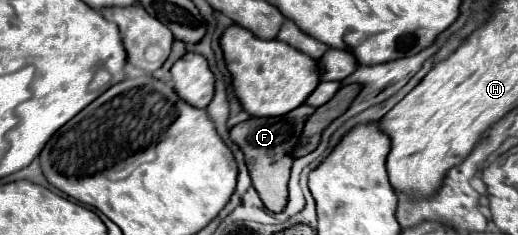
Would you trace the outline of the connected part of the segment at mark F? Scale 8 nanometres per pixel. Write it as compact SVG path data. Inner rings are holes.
M303 105L281 117L253 117L231 129L231 139L245 153L253 187L271 213L279 213L287 205L287 181L293 165L291 147L295 147L295 139L299 139L299 131L303 131L303 123L307 123L307 115L311 115L311 111L315 111L311 105Z

